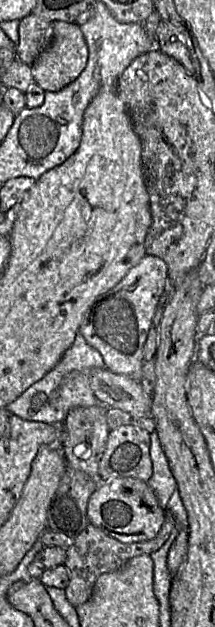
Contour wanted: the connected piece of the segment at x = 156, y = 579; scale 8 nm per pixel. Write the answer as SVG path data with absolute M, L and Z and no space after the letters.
M175 527L164 545L157 551L150 554L153 561L153 590L155 597L159 602L159 610L161 610L161 605L169 603L172 576L168 569L167 558L177 533L178 529Z

